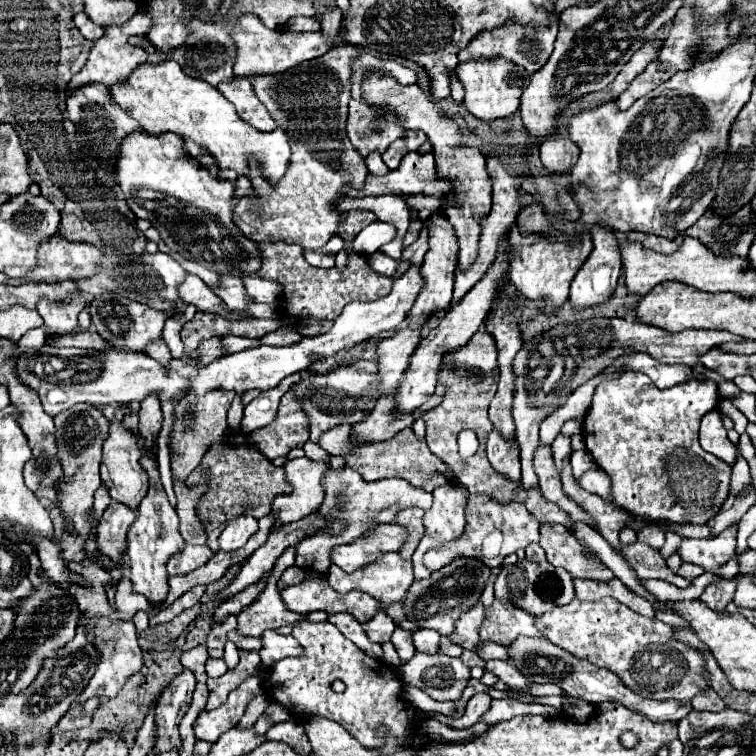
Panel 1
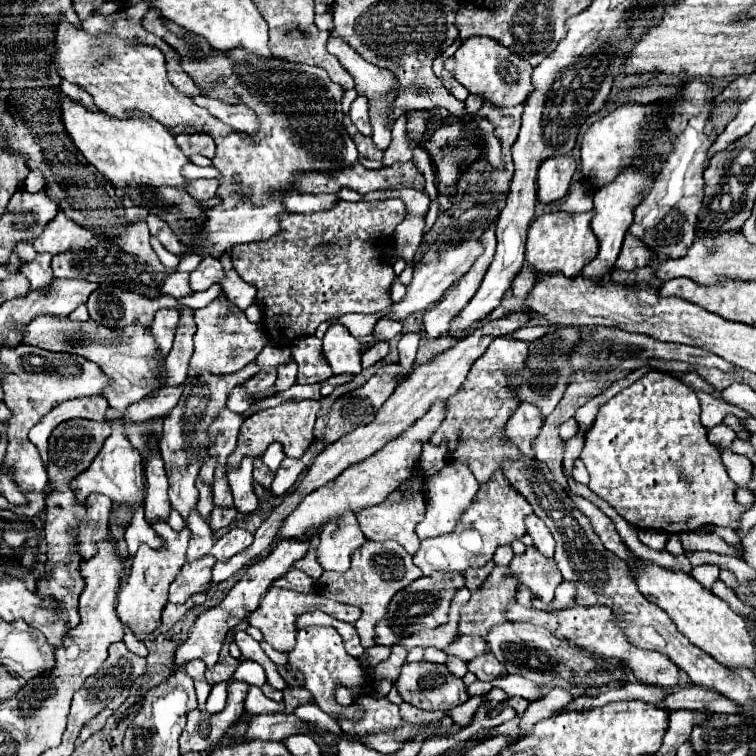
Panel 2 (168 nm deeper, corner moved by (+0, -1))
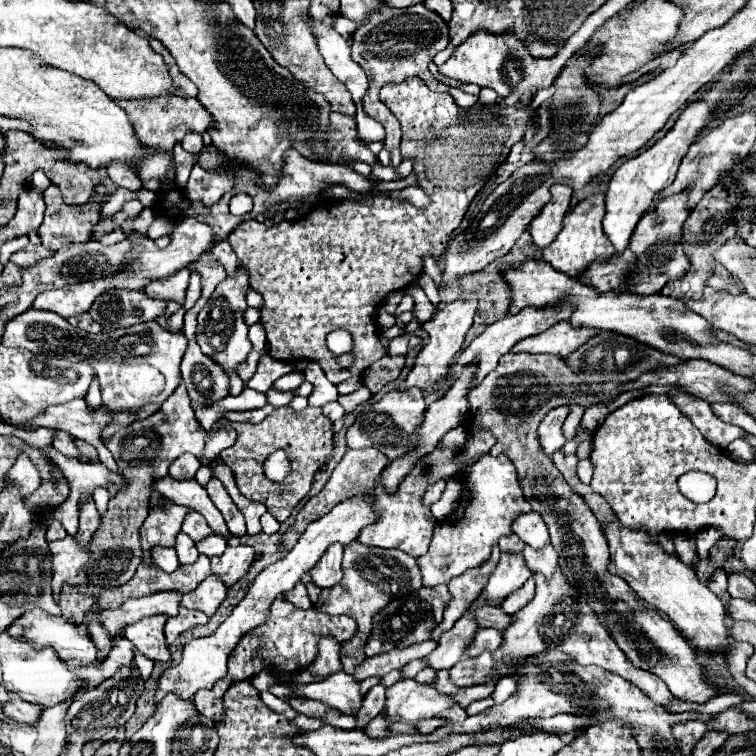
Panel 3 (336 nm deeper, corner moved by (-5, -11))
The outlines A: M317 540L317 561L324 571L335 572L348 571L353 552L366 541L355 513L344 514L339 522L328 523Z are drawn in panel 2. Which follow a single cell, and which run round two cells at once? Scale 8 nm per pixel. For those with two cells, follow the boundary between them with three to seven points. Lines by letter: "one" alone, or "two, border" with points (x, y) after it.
A: one

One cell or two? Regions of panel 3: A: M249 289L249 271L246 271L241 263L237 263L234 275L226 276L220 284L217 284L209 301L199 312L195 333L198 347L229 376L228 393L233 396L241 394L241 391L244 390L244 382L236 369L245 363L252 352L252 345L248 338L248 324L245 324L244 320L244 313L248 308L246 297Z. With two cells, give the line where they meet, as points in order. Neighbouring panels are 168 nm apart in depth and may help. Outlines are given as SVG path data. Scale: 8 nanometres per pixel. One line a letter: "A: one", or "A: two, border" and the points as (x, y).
A: one

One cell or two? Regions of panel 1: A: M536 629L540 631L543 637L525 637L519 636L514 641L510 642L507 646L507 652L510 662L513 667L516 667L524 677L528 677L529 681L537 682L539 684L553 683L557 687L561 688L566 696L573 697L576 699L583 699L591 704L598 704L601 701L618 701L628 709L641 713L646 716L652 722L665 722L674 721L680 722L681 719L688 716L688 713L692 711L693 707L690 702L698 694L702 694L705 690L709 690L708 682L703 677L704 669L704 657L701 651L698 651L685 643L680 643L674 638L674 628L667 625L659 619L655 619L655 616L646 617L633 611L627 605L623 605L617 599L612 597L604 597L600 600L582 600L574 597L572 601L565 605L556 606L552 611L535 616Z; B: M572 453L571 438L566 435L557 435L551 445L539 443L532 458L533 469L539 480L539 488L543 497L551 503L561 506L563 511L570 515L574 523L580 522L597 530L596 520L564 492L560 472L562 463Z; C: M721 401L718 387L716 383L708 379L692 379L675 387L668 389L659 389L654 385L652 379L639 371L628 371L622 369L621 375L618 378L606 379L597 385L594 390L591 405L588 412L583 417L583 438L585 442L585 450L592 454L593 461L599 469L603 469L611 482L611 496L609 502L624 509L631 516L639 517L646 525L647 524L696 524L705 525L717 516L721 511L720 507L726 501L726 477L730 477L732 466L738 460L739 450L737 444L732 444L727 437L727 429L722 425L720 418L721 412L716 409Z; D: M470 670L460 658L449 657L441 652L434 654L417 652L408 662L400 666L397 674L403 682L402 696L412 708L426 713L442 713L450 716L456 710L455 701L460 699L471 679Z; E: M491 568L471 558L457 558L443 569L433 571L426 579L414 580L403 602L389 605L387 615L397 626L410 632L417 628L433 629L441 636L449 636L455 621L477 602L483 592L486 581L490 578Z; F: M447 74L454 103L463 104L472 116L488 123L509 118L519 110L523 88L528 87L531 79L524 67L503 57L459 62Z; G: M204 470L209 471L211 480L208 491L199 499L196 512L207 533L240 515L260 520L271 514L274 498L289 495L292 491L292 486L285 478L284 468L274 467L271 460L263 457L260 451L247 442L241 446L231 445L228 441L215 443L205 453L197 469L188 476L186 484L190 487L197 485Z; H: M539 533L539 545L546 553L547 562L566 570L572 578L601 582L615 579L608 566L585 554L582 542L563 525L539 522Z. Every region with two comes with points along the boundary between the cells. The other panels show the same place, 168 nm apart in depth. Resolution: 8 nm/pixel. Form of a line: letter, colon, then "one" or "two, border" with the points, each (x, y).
A: two, border (543, 636), (580, 658), (609, 668), (631, 690), (643, 696), (689, 702)
B: two, border (551, 445), (553, 462), (559, 473)
C: two, border (715, 411), (709, 411), (700, 420), (698, 442), (708, 452), (731, 466)
D: two, border (403, 686), (407, 684), (417, 687), (433, 699), (439, 701), (451, 700), (454, 702)
E: two, border (403, 602), (402, 611), (404, 617), (417, 627)
F: two, border (454, 69), (455, 75), (461, 82), (464, 90), (463, 103)
G: one
H: one

